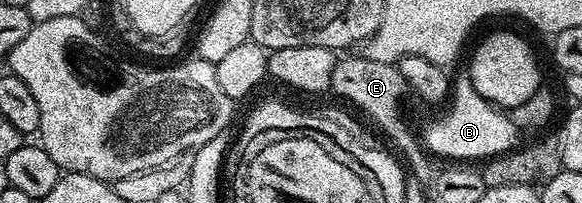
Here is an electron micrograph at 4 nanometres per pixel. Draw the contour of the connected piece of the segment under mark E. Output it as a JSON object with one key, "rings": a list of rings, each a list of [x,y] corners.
{"rings":[[[358,53],[350,59],[338,58],[335,65],[335,73],[331,77],[332,94],[339,98],[354,103],[363,114],[369,119],[374,119],[381,126],[381,131],[401,151],[406,151],[411,158],[417,159],[423,155],[423,147],[413,136],[409,123],[405,120],[405,95],[410,94],[409,86],[405,84],[405,78],[400,66],[375,61]]]}

